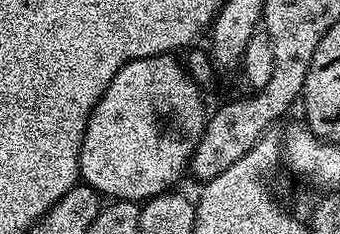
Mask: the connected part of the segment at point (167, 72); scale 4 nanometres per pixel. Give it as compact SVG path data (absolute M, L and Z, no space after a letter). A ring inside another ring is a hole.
M174 55L150 56L149 58L141 58L134 60L125 65L122 70L113 78L113 82L109 82L109 86L105 90L105 94L101 94L101 98L97 102L97 106L91 112L89 122L85 126L85 134L81 142L81 154L79 155L79 174L82 183L88 184L90 188L96 188L100 197L110 198L111 200L133 200L136 202L146 202L152 196L160 196L162 192L172 191L176 187L175 184L182 178L183 172L188 171L191 155L195 153L197 142L203 133L203 125L205 123L205 112L203 116L203 96L200 85L196 84L191 78L191 73L187 71L182 63L175 61Z

